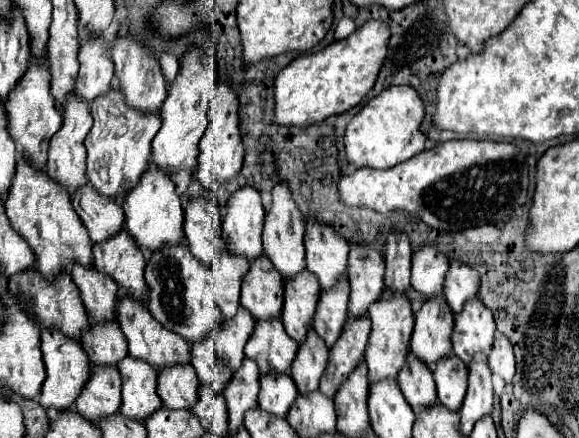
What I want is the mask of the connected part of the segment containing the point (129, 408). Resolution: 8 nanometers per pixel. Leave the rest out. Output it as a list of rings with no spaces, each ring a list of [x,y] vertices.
[[[125,357],[119,361],[119,373],[123,379],[123,403],[121,413],[131,415],[137,421],[145,421],[153,411],[161,407],[157,395],[157,369],[151,369],[145,361]]]

